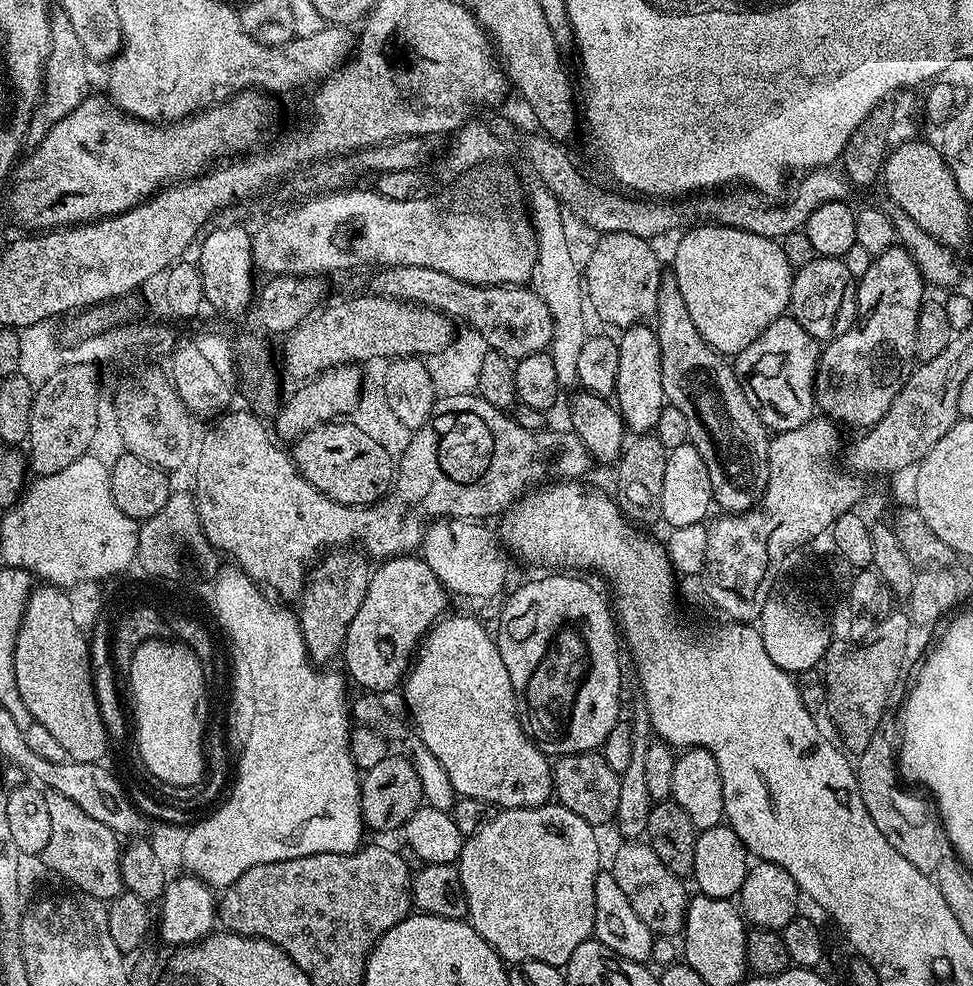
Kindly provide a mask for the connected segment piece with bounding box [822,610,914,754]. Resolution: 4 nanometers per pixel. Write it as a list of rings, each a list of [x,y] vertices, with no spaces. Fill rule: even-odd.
[[[889,611],[865,640],[853,642],[833,639],[822,661],[822,683],[828,692],[826,712],[832,715],[832,724],[840,735],[839,743],[852,754],[866,750],[866,746],[870,746],[870,738],[881,731],[884,711],[892,700],[892,691],[904,668],[908,635],[914,629],[914,624],[907,611],[896,611]]]

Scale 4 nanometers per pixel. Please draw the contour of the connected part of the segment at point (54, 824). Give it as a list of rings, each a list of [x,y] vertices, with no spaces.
[[[57,792],[47,793],[46,807],[50,809],[50,842],[46,842],[42,864],[44,860],[45,866],[62,879],[69,880],[77,893],[92,896],[95,900],[107,902],[125,891],[120,877],[122,840],[118,833],[102,822],[94,822],[90,814]]]

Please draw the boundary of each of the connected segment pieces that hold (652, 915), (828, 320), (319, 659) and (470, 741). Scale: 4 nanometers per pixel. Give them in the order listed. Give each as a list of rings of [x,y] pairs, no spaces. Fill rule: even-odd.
[[[624,842],[612,856],[610,871],[614,882],[625,892],[630,906],[637,912],[638,918],[656,936],[675,937],[684,927],[690,892],[684,889],[685,881],[676,876],[664,865],[662,858],[654,854],[647,842]]]
[[[822,256],[795,269],[792,277],[790,315],[817,340],[838,338],[856,322],[856,286],[858,280],[846,270],[843,259]]]
[[[340,550],[336,556],[336,576],[315,576],[309,575],[304,582],[302,593],[302,605],[304,613],[299,613],[300,633],[304,639],[304,645],[308,651],[308,659],[317,666],[328,666],[332,659],[341,655],[346,638],[346,630],[350,630],[350,622],[354,622],[354,614],[358,614],[358,606],[362,606],[362,598],[366,598],[368,589],[368,577],[370,575],[369,557],[363,551],[348,552],[352,550]]]
[[[445,615],[420,641],[403,681],[404,700],[412,711],[417,734],[445,767],[457,797],[473,796],[495,804],[497,809],[537,808],[553,799],[552,764],[549,757],[524,732],[516,711],[516,695],[510,673],[496,645],[495,635],[472,616]]]

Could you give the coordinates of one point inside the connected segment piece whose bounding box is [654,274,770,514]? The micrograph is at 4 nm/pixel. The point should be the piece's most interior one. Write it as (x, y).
(724, 428)

